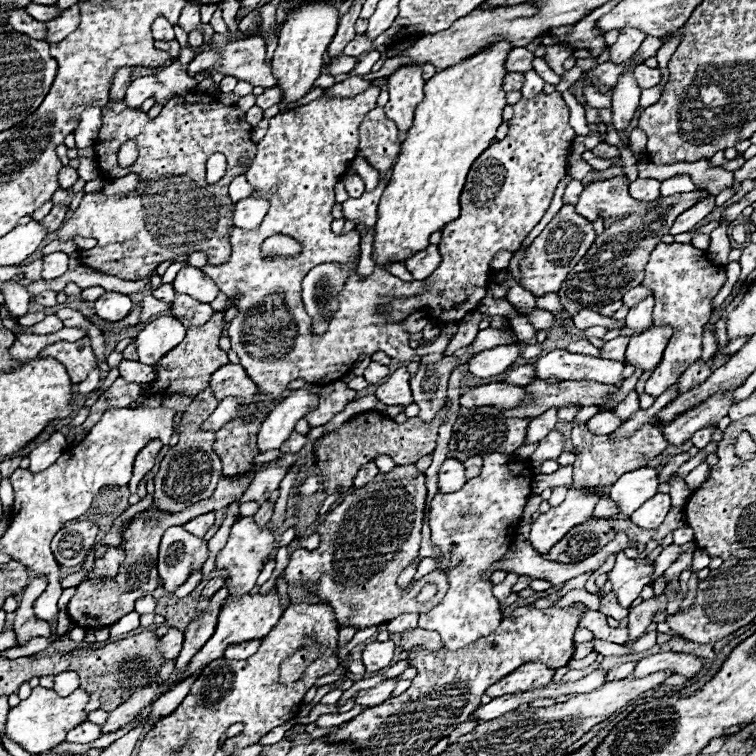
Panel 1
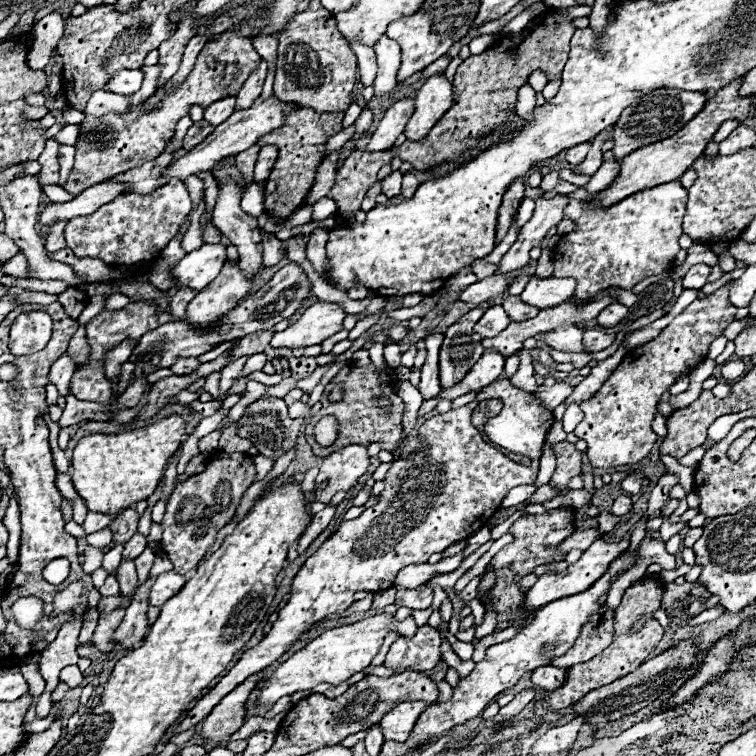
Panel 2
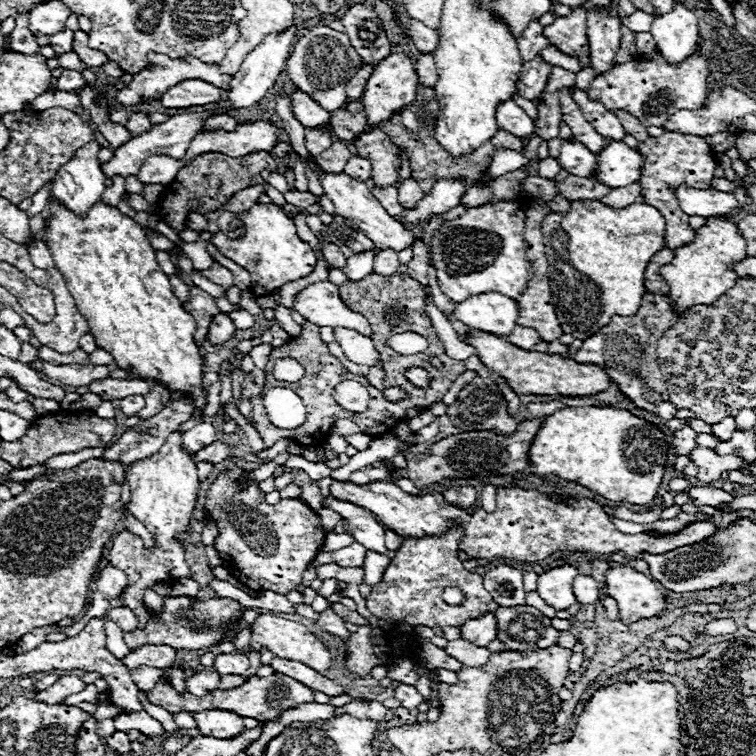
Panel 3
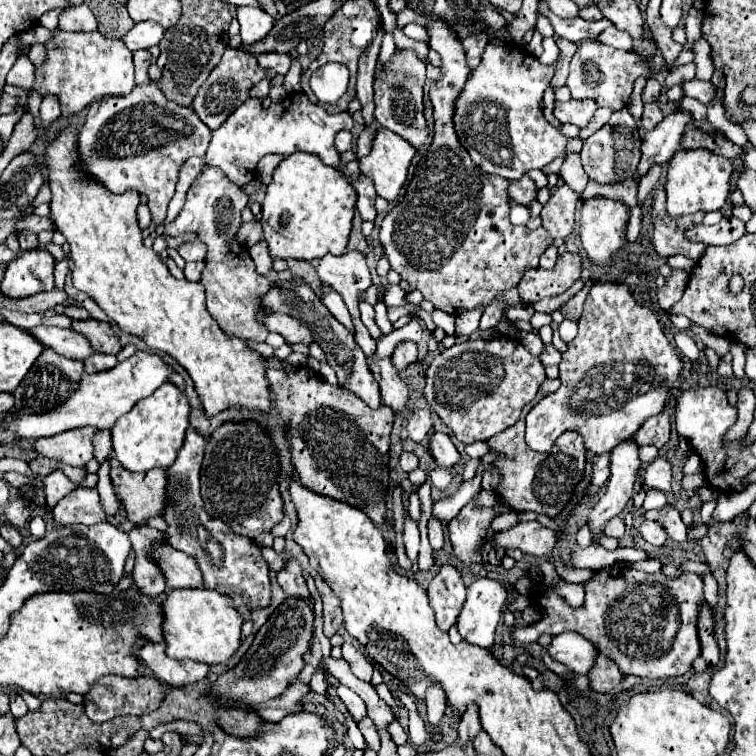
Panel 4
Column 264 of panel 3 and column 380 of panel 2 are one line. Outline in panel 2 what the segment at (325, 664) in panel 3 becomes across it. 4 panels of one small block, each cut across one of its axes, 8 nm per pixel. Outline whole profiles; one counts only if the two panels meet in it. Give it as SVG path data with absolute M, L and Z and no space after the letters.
M376 614L376 616L364 618L360 622L328 630L322 636L318 636L316 640L312 640L306 648L292 654L284 664L280 664L274 670L270 680L264 682L264 688L260 690L258 702L260 704L274 704L282 696L290 696L300 690L310 690L322 682L338 686L344 680L348 680L350 676L358 674L366 666L370 666L372 658L378 654L388 632L398 632L402 638L410 638L410 636L414 636L416 630L418 630L418 626L412 616L406 620L396 620L394 614Z

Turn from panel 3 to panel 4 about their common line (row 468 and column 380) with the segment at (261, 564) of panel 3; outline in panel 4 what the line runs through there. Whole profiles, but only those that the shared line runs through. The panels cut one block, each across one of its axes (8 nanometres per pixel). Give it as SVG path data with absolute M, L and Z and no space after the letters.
M432 18L426 24L426 32L430 36L430 48L434 48L440 58L440 78L430 86L430 102L434 108L434 138L422 156L416 172L412 174L408 186L404 188L396 206L384 216L380 226L380 242L384 246L384 254L390 262L390 268L396 270L412 288L420 290L424 300L432 302L434 308L446 310L452 316L460 316L466 310L476 306L486 306L502 292L514 288L522 279L526 268L537 268L544 250L554 242L552 236L544 230L530 230L526 226L514 226L508 220L510 212L510 198L506 198L508 180L498 176L482 174L458 142L452 126L452 110L454 98L462 84L468 78L468 64L464 58L464 48L452 28L446 24L444 18Z

